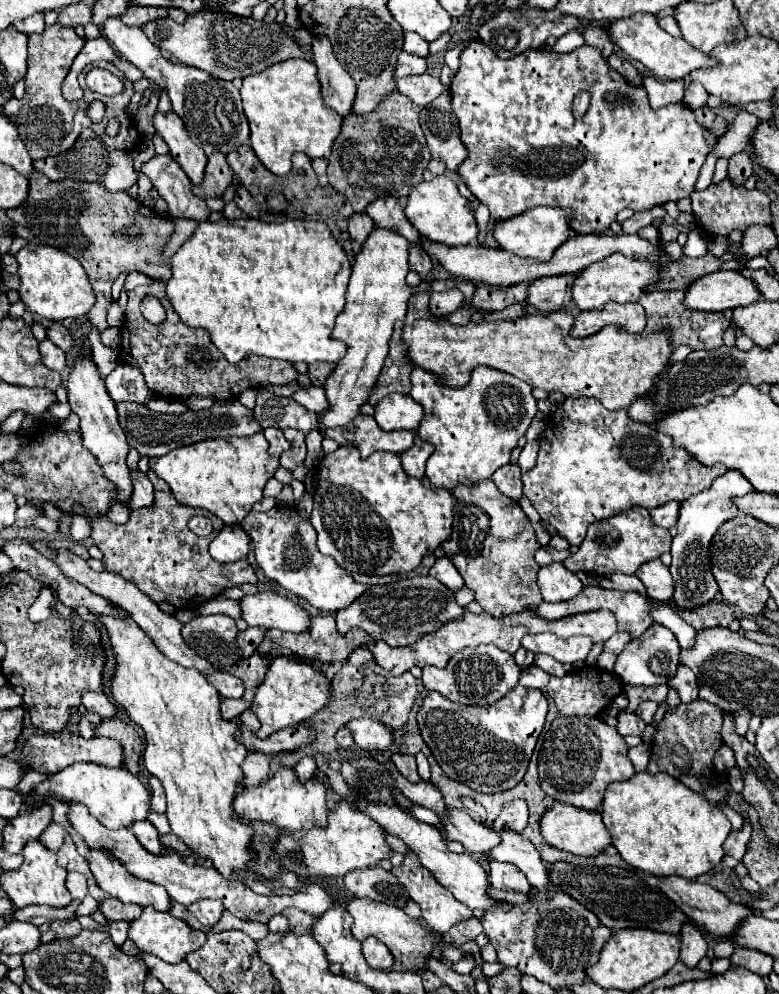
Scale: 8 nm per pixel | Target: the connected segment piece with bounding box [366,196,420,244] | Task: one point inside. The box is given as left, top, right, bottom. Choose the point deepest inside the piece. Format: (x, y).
(388, 212)

